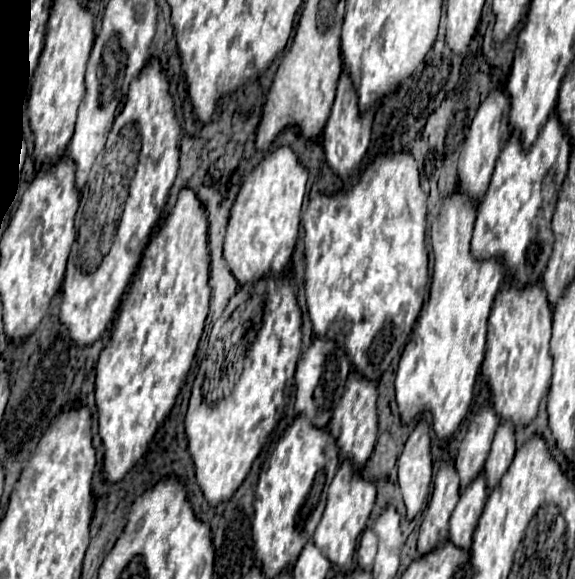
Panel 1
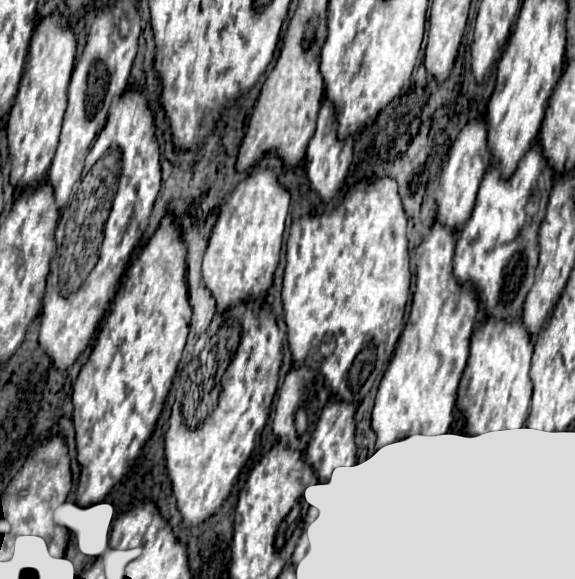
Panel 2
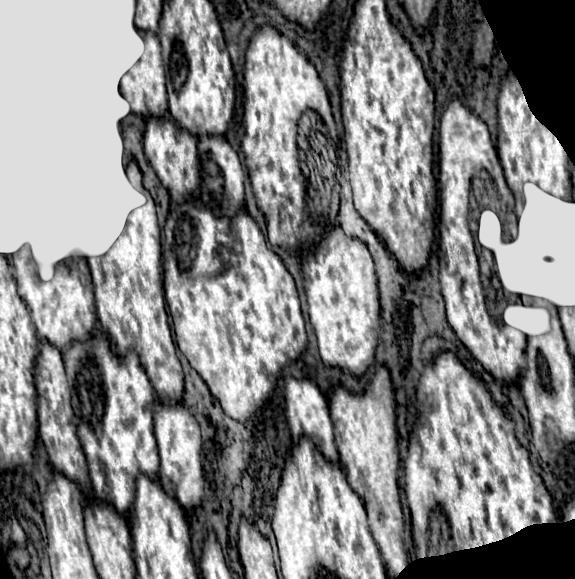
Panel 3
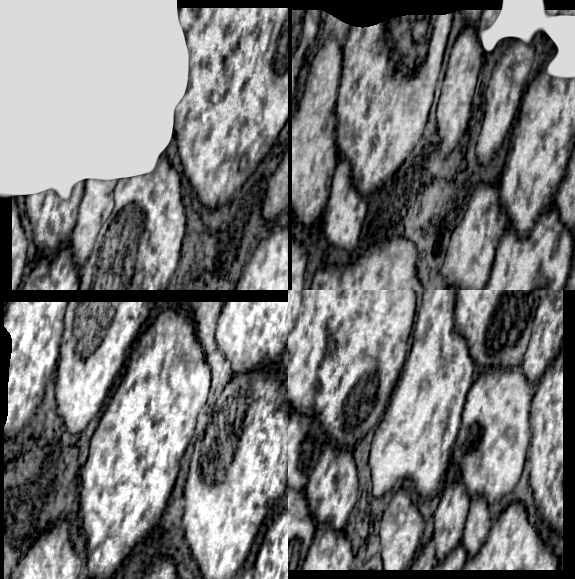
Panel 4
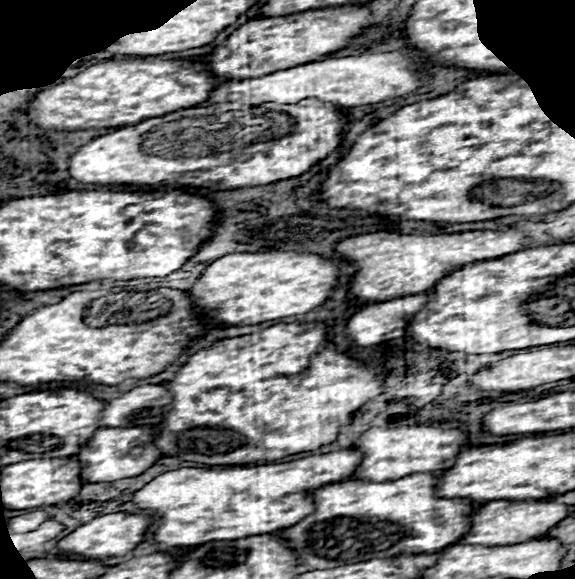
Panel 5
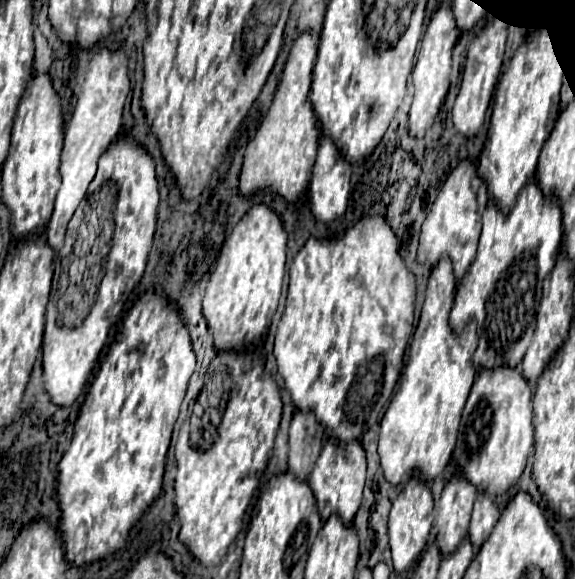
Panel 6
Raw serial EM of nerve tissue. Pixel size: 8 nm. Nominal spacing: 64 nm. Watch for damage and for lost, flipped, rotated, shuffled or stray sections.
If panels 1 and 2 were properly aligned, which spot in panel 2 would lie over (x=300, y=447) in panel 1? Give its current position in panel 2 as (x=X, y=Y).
(x=277, y=465)

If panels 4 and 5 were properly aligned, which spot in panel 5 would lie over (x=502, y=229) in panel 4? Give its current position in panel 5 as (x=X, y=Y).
(x=440, y=465)

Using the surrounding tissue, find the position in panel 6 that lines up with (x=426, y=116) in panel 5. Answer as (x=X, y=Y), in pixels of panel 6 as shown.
(x=159, y=53)

